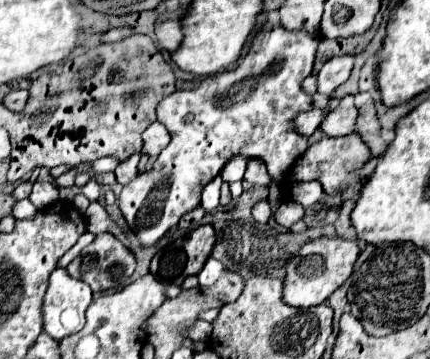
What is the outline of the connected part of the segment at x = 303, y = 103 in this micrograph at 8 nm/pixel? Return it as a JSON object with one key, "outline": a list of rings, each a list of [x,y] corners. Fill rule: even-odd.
{"outline":[[[267,23],[253,39],[247,57],[235,69],[203,79],[197,89],[175,91],[157,105],[157,121],[169,131],[171,143],[159,153],[153,169],[131,179],[119,195],[121,213],[137,233],[141,245],[157,243],[187,211],[199,207],[203,187],[215,179],[235,155],[261,159],[275,181],[285,179],[285,173],[293,167],[295,159],[307,149],[307,137],[297,133],[293,121],[299,113],[313,107],[313,95],[307,95],[301,89],[301,83],[313,71],[319,43],[321,39],[317,33],[287,31],[281,23]]]}

